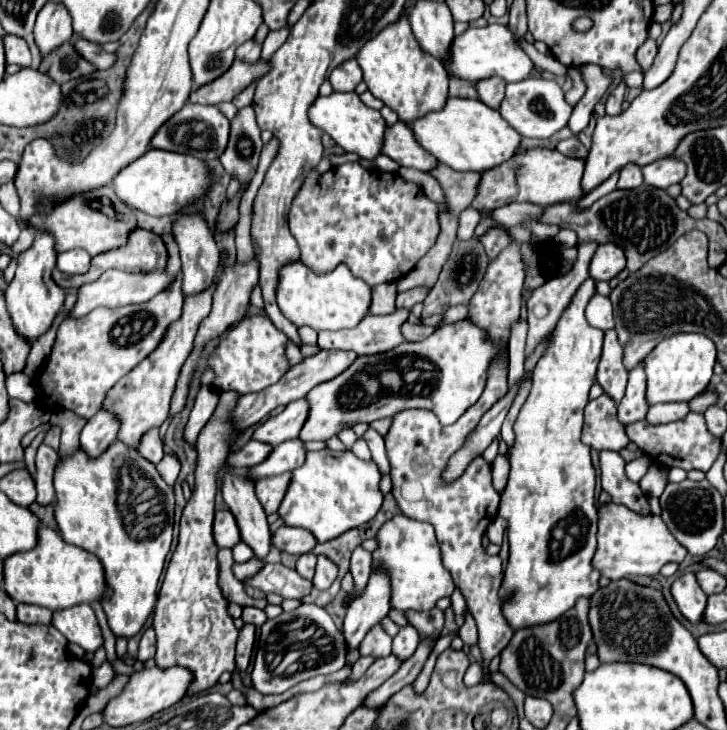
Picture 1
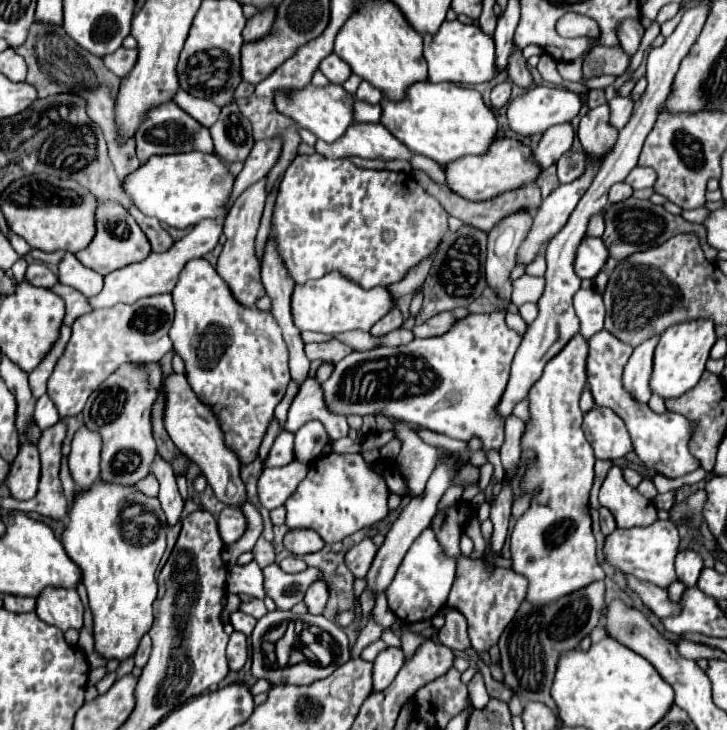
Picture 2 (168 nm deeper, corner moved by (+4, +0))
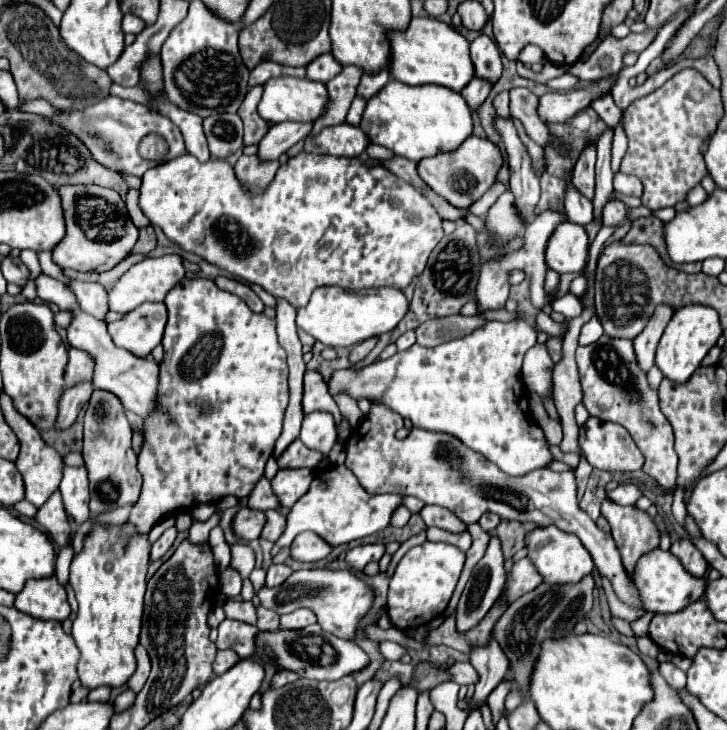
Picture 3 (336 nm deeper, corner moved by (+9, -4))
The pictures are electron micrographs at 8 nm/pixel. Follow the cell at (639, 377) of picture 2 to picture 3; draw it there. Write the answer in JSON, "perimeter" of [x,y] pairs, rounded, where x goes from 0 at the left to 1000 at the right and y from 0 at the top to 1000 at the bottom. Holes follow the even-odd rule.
{"perimeter":[[[904,419],[901,430],[895,433],[893,444],[887,447],[887,452],[871,466],[873,471],[873,485],[876,485],[876,496],[884,507],[893,507],[901,499],[901,477],[904,468],[915,452],[915,447],[920,444],[923,433],[926,433],[926,422],[920,419]]]}

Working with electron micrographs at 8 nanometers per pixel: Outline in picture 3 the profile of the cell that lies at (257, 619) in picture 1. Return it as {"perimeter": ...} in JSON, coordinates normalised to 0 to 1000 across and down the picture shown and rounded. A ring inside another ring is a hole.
{"perimeter":[[[307,849],[301,855],[301,871],[296,877],[298,890],[323,890],[329,901],[343,901],[351,896],[351,874],[354,858],[329,852],[329,849]]]}

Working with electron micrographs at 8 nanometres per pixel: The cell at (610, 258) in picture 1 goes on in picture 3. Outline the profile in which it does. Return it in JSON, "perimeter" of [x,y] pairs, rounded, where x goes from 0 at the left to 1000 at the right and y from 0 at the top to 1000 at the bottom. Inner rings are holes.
{"perimeter":[[[772,304],[750,340],[750,359],[752,367],[777,375],[777,373],[796,373],[807,362],[810,345],[810,326],[802,310],[788,304]]]}

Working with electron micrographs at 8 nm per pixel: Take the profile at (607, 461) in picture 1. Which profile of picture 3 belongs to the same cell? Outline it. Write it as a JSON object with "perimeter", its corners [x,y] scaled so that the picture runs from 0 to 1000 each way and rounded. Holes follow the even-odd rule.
{"perimeter":[[[832,685],[827,693],[827,704],[840,718],[840,734],[851,751],[857,778],[868,792],[873,770],[884,759],[890,759],[890,753],[901,753],[906,748],[904,723],[890,701],[882,701],[873,693],[849,693]]]}

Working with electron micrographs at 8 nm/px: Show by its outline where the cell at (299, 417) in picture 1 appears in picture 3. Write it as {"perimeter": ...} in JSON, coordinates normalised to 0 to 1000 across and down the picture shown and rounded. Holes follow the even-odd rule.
{"perimeter":[[[422,507],[420,510],[420,540],[417,540],[417,564],[433,564],[433,562],[447,562],[461,570],[461,578],[469,578],[469,564],[458,548],[458,542],[450,534],[450,526],[444,515],[436,507]]]}

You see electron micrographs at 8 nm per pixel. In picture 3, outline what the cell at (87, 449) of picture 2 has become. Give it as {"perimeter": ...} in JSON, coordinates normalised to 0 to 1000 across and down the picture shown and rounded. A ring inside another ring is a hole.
{"perimeter":[[[89,638],[81,674],[92,707],[98,707],[106,718],[120,715],[122,712],[122,658],[120,658],[117,638],[111,641]]]}

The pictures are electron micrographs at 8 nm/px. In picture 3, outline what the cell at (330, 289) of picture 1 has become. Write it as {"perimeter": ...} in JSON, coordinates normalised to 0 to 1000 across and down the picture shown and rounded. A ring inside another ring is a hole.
{"perimeter":[[[444,392],[431,400],[420,422],[409,425],[409,447],[453,477],[486,474],[505,463],[543,452],[546,444],[557,436],[560,425],[563,425],[563,414],[557,403],[543,395],[524,392],[510,397],[480,400],[464,392]]]}

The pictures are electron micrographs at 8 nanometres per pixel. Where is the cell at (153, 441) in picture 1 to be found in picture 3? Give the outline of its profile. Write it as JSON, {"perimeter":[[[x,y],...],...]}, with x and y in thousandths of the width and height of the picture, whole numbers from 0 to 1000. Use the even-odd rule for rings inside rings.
{"perimeter":[[[241,723],[227,726],[227,732],[208,748],[208,770],[210,770],[210,767],[219,767],[221,762],[230,759],[230,753],[232,753],[232,751],[238,748],[238,742],[241,742],[241,734],[243,734],[243,726],[241,726]]]}

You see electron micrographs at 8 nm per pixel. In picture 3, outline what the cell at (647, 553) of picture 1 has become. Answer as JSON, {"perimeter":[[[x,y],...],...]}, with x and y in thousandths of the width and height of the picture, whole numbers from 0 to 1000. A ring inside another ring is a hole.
{"perimeter":[[[909,751],[879,764],[871,795],[879,808],[887,838],[898,841],[928,841],[931,836],[945,833],[950,825],[959,825],[967,816],[972,803],[970,792],[956,792],[953,786],[948,786],[923,756],[912,756]]]}

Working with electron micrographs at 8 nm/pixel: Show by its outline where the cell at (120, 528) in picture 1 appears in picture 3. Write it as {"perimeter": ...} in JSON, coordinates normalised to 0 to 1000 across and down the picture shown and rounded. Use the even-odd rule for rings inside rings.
{"perimeter":[[[128,721],[125,732],[117,737],[114,753],[98,770],[95,800],[103,808],[103,819],[109,825],[106,847],[100,849],[98,871],[111,893],[106,907],[106,921],[111,940],[131,945],[136,940],[169,942],[180,923],[188,918],[188,907],[183,899],[186,885],[191,882],[194,844],[197,844],[197,814],[202,800],[202,778],[205,778],[205,740],[202,734],[188,734],[180,721]]]}

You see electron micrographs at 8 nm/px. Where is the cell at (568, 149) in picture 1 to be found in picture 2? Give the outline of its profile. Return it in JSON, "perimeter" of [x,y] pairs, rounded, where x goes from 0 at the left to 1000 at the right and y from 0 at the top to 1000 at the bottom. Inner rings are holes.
{"perimeter":[[[781,205],[779,211],[770,214],[765,222],[768,227],[768,244],[773,252],[792,247],[803,236],[803,208],[787,208]]]}

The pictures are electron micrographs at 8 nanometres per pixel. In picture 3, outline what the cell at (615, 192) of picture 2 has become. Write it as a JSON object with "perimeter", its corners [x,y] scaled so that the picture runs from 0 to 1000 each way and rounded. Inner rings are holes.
{"perimeter":[[[840,274],[829,285],[829,307],[832,310],[854,310],[860,301],[860,279],[851,274]]]}

